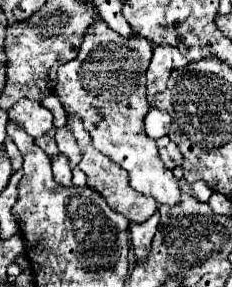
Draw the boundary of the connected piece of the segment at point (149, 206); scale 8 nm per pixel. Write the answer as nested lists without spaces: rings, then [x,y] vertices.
[[[68,115],[68,127],[70,131],[74,133],[76,141],[78,141],[78,147],[82,151],[82,161],[78,163],[78,167],[86,173],[88,177],[88,185],[92,189],[96,189],[100,195],[104,195],[106,203],[116,211],[116,213],[122,213],[130,223],[142,223],[142,221],[148,221],[150,215],[156,213],[156,207],[158,203],[154,201],[154,197],[146,197],[146,195],[140,195],[138,191],[130,189],[130,183],[128,183],[128,177],[126,177],[126,171],[120,169],[114,161],[110,161],[108,157],[104,157],[100,151],[94,149],[92,141],[90,141],[90,135],[86,133],[84,125],[80,119],[76,119],[74,115]]]

